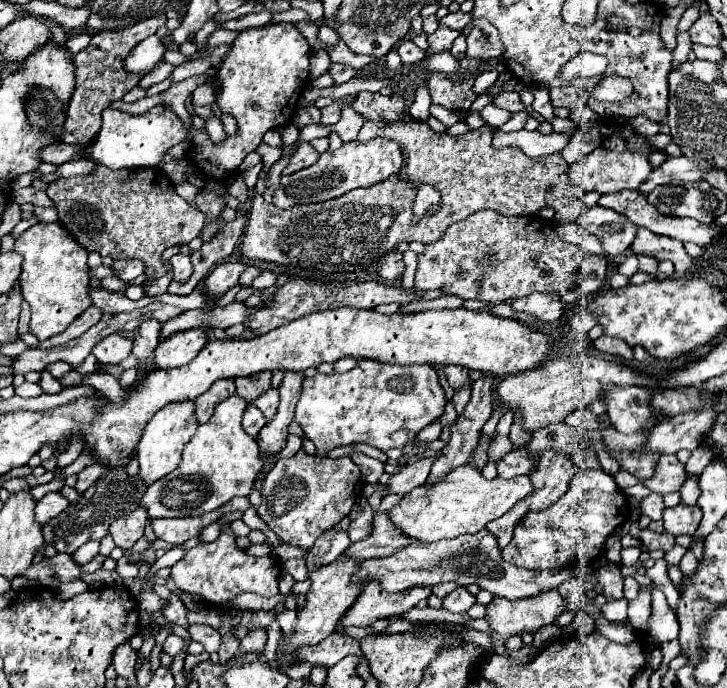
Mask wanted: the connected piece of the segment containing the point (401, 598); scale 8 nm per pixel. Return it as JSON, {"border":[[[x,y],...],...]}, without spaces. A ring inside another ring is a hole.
{"border":[[[377,579],[369,581],[357,599],[353,603],[353,609],[345,613],[345,619],[341,619],[341,627],[369,627],[373,621],[389,615],[401,615],[415,607],[419,601],[427,599],[431,595],[431,587],[413,587],[401,593],[389,593],[385,591]]]}

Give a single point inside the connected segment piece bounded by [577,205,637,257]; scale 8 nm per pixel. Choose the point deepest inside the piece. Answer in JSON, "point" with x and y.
{"point":[617,233]}

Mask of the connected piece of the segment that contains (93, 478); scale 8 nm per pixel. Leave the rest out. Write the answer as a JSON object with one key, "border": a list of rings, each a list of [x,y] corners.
{"border":[[[97,461],[95,465],[85,467],[85,469],[79,473],[79,481],[77,481],[75,489],[77,489],[79,493],[83,493],[87,487],[91,487],[91,485],[97,483],[97,479],[105,473],[105,469],[107,469],[107,465],[103,465],[101,461]]]}

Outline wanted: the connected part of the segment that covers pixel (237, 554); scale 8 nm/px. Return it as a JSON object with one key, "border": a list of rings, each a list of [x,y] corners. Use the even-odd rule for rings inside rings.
{"border":[[[225,525],[221,529],[221,535],[213,543],[201,543],[187,551],[181,561],[177,561],[171,567],[171,577],[177,585],[177,589],[199,595],[201,601],[207,607],[221,609],[227,605],[233,597],[241,593],[255,593],[261,597],[275,597],[279,595],[279,575],[281,575],[281,563],[275,557],[251,557],[243,549],[235,545],[235,535]]]}

